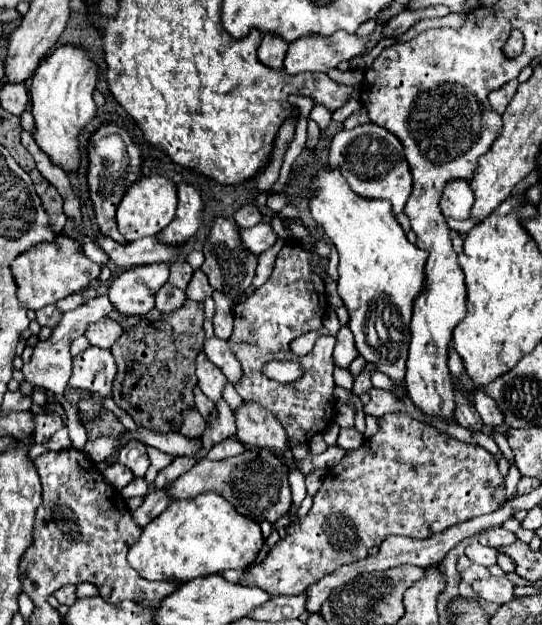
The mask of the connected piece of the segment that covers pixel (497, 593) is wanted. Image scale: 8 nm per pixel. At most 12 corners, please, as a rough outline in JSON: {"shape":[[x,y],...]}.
{"shape":[[489,577],[473,583],[477,597],[505,605],[513,599],[513,581]]}

